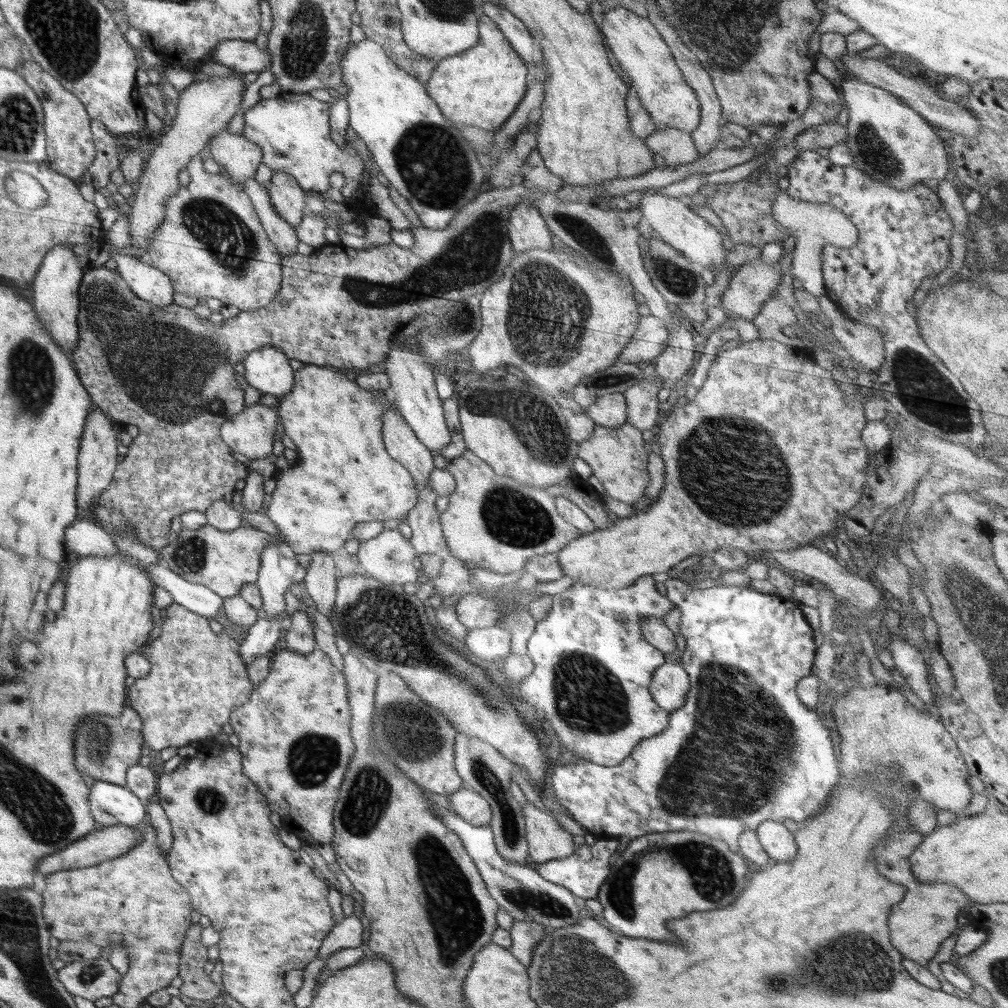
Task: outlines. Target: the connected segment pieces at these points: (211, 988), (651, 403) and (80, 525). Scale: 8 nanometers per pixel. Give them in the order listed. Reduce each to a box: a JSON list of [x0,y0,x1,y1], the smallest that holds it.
[[179,924,221,1001],[623,363,662,432],[66,520,119,556]]

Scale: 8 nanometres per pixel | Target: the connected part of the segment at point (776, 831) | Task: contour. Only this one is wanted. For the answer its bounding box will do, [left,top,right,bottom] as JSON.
[755,820,796,863]

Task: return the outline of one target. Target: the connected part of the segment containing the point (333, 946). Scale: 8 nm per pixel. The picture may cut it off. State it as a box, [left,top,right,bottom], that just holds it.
[317,915,364,958]

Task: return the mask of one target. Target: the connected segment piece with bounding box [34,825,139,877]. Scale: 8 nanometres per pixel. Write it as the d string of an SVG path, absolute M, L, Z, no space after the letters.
M116 825L113 827L100 828L98 832L91 832L89 835L78 839L77 842L69 844L60 852L55 852L50 856L45 856L38 863L35 873L41 873L44 876L54 875L56 872L69 871L76 868L86 868L96 866L106 861L114 860L120 856L124 856L128 851L136 846L136 836L138 836L136 827L126 825Z

